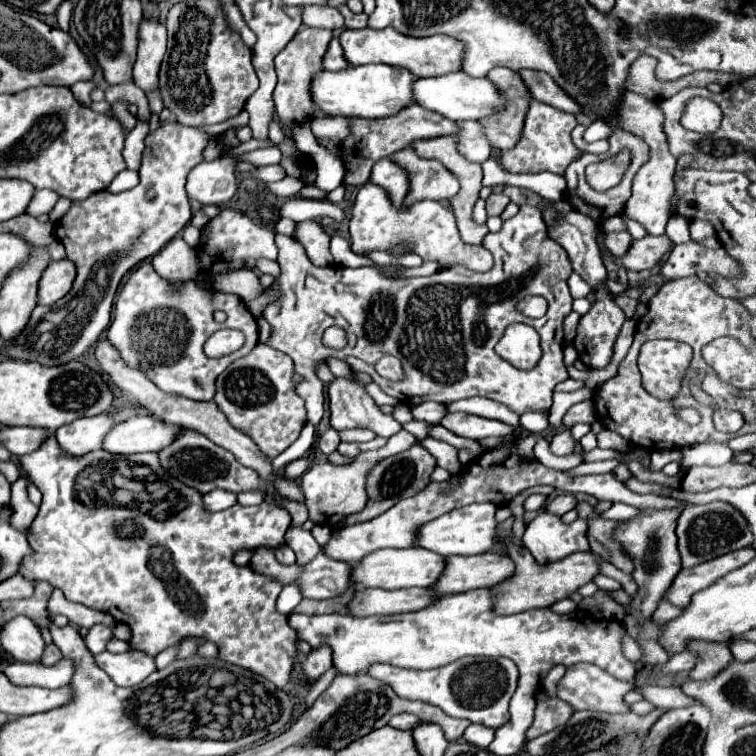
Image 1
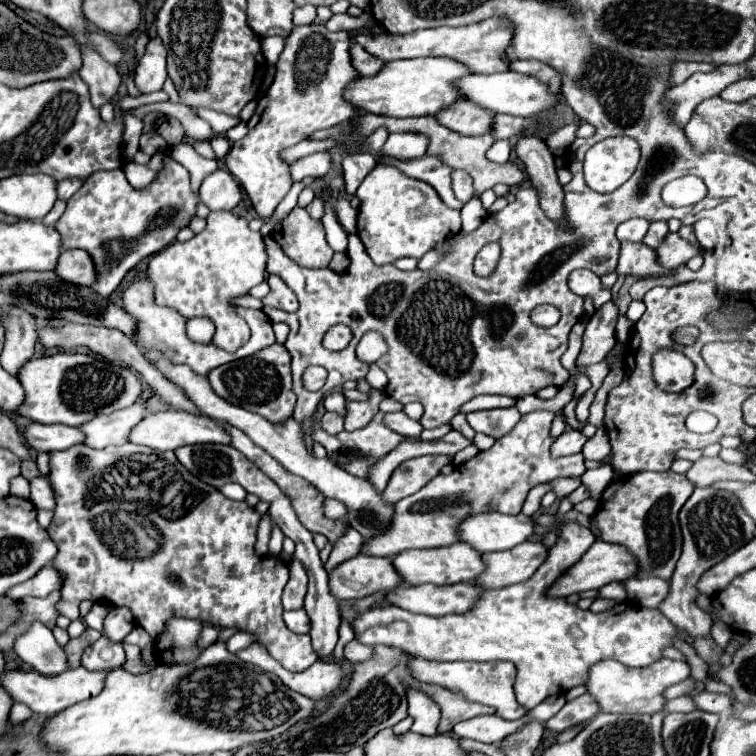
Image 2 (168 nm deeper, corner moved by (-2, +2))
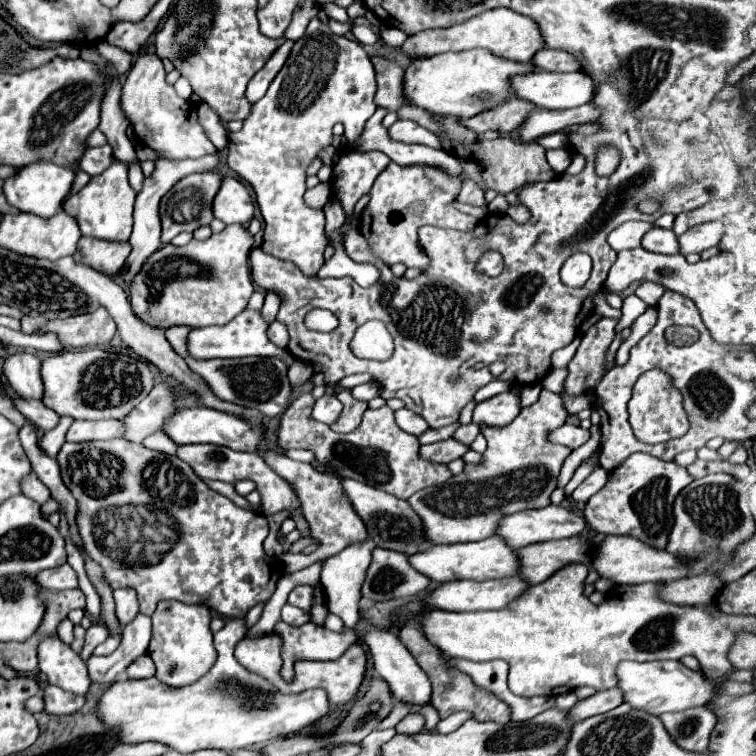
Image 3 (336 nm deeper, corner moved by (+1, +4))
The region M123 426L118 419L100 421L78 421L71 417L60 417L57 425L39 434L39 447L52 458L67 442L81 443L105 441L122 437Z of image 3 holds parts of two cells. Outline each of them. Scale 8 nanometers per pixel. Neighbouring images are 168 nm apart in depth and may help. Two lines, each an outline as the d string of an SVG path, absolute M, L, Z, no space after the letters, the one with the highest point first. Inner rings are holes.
M60 417L57 425L50 430L42 431L39 434L40 440L38 441L39 447L43 450L44 454L52 458L57 457L57 453L65 443L65 434L67 429L74 421L71 417Z
M118 419L100 421L74 420L65 434L65 443L105 441L122 437L123 426Z

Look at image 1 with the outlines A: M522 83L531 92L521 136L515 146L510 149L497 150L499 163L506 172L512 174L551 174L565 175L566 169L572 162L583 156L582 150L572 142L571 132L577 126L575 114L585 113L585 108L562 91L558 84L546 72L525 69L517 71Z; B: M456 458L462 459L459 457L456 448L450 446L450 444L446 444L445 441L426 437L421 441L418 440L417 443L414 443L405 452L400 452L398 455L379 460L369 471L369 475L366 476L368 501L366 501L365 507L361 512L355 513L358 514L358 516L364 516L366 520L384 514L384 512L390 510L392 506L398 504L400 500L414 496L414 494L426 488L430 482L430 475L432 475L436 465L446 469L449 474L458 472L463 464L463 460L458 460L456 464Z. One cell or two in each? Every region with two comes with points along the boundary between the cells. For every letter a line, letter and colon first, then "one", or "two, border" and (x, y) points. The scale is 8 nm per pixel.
A: two, border (532, 99), (535, 98), (553, 105), (573, 115)
B: two, border (421, 441), (421, 445), (435, 459), (437, 464)

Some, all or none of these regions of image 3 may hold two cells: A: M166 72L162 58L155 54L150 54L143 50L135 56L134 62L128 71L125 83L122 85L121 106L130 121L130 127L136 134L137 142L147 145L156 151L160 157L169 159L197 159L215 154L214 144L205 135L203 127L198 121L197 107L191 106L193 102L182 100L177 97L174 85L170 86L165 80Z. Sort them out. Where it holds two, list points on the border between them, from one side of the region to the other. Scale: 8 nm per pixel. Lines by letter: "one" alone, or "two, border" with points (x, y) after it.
A: one

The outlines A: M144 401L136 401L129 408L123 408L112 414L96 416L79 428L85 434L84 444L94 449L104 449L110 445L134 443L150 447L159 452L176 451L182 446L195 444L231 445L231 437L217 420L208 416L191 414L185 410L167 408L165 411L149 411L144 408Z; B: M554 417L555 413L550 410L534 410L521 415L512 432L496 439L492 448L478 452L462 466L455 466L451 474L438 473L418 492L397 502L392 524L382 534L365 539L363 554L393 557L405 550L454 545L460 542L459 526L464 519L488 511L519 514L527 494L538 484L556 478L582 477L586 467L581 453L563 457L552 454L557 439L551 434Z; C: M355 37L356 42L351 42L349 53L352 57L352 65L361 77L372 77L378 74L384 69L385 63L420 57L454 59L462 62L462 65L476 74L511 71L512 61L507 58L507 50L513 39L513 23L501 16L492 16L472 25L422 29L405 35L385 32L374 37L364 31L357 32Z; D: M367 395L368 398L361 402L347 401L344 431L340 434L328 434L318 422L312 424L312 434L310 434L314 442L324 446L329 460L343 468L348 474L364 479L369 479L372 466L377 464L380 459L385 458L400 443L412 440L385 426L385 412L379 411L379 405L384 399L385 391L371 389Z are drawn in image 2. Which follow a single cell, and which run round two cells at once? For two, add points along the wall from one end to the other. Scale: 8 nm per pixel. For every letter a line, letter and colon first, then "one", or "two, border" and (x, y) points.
A: two, border (149, 411), (131, 430), (128, 435), (129, 442)
B: one
C: two, border (356, 43), (359, 43), (367, 51), (380, 57), (385, 62)
D: two, border (379, 411), (362, 428), (344, 431)

